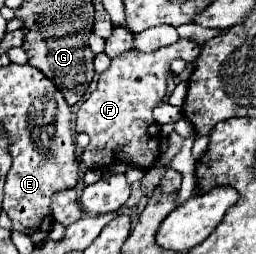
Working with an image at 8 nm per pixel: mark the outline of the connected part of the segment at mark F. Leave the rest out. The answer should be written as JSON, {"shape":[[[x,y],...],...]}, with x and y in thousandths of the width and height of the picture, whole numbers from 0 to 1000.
{"shape":[[[703,154],[680,177],[625,185],[594,209],[508,201],[438,232],[430,272],[383,303],[375,350],[320,406],[297,461],[297,516],[352,539],[344,579],[313,610],[336,665],[398,665],[445,642],[492,642],[547,673],[578,673],[625,618],[625,500],[594,461],[609,413],[641,398],[648,327],[672,295],[664,248],[680,232],[758,240],[789,177]]]}

